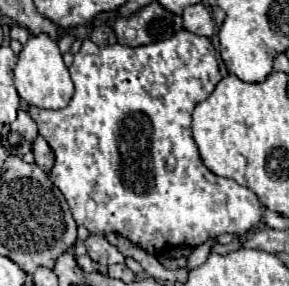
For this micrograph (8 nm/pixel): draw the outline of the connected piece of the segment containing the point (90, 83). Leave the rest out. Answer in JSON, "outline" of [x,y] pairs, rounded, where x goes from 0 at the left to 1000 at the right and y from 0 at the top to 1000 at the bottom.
{"outline":[[[623,105],[581,140],[554,140],[554,147],[533,147],[533,154],[512,154],[512,161],[478,161],[478,168],[450,168],[450,161],[422,161],[422,154],[346,168],[318,140],[298,133],[284,147],[277,182],[256,196],[256,217],[242,231],[242,266],[249,266],[249,287],[263,301],[263,322],[256,322],[242,364],[228,378],[215,378],[215,385],[152,385],[152,378],[104,371],[104,406],[131,434],[138,469],[159,483],[159,497],[187,524],[194,566],[187,566],[180,643],[201,650],[208,671],[228,685],[270,790],[291,790],[318,825],[367,825],[367,818],[401,811],[401,818],[443,832],[450,846],[464,846],[471,860],[484,860],[491,874],[505,874],[512,888],[554,888],[567,860],[657,860],[657,867],[678,867],[678,860],[706,853],[720,832],[740,832],[754,818],[837,825],[837,818],[879,804],[900,783],[900,769],[907,769],[907,713],[886,692],[886,678],[872,664],[858,664],[851,650],[830,650],[810,629],[761,622],[761,615],[734,608],[706,580],[706,566],[699,566],[699,552],[685,538],[685,517],[671,503],[664,462],[657,462],[664,385],[678,378],[685,357],[713,350],[734,329],[740,301],[768,273],[761,238],[754,238],[754,210],[747,210],[747,175],[740,175],[740,161],[734,161],[734,147],[720,133],[699,133],[685,119],[657,119],[651,105]]]}

